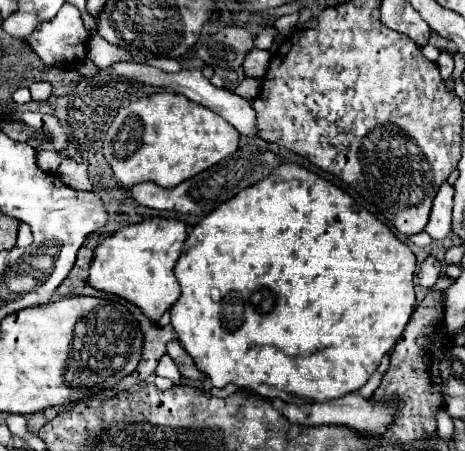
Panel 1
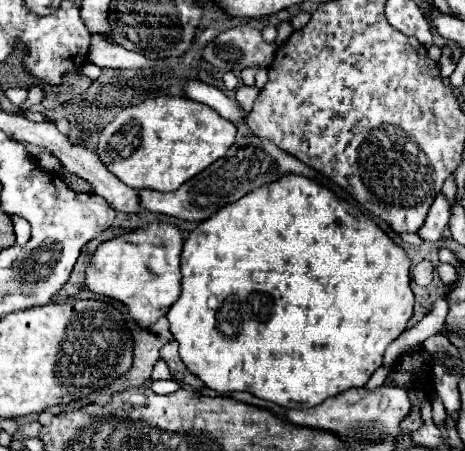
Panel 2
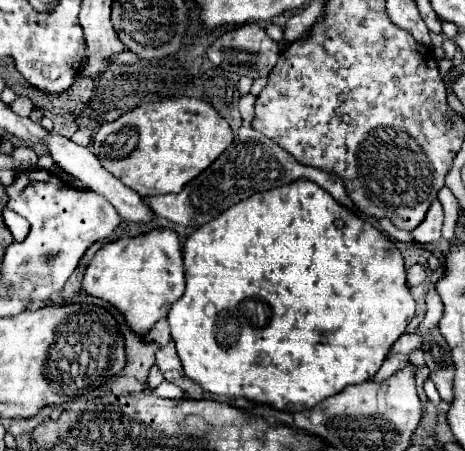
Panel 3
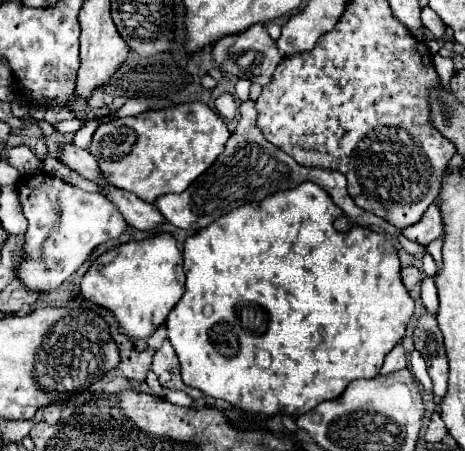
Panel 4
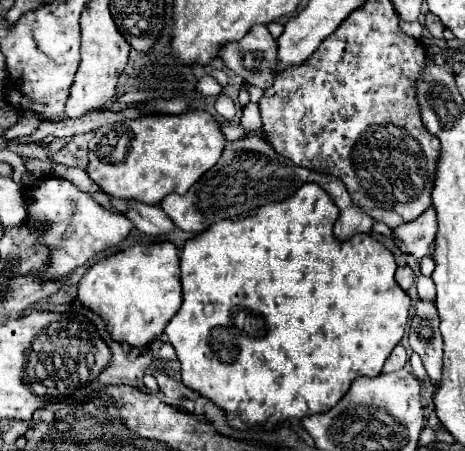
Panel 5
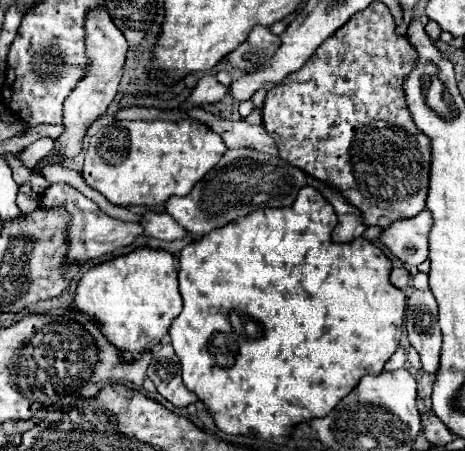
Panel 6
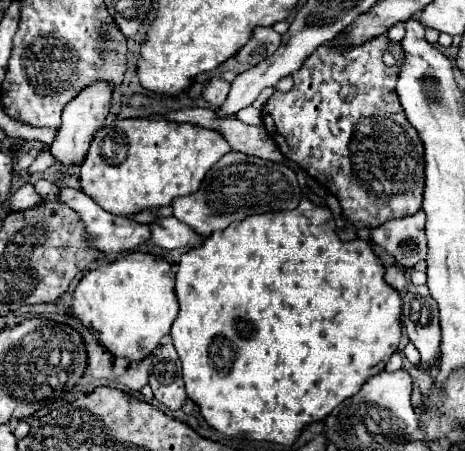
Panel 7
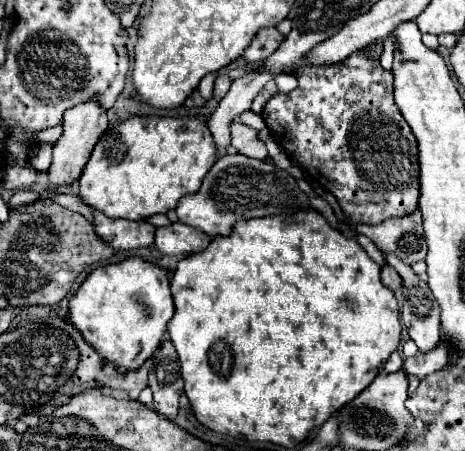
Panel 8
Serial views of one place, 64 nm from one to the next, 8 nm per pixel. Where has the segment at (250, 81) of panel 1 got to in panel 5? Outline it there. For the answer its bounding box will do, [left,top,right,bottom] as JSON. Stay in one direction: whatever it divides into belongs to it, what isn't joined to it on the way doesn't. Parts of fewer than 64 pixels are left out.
[160,104,352,234]

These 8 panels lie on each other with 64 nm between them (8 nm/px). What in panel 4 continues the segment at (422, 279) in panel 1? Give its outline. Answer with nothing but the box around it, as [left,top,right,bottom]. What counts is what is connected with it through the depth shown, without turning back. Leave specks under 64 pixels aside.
[402,266,422,290]

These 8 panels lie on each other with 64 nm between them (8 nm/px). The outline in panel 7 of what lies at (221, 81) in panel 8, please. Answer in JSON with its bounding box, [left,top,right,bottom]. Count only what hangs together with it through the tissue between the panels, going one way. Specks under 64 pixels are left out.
[200,76,230,108]

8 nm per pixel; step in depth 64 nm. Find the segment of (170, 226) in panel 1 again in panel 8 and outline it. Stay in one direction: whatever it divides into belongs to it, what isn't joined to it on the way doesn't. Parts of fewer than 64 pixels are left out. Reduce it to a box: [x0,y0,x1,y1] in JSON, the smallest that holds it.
[70,256,174,370]

